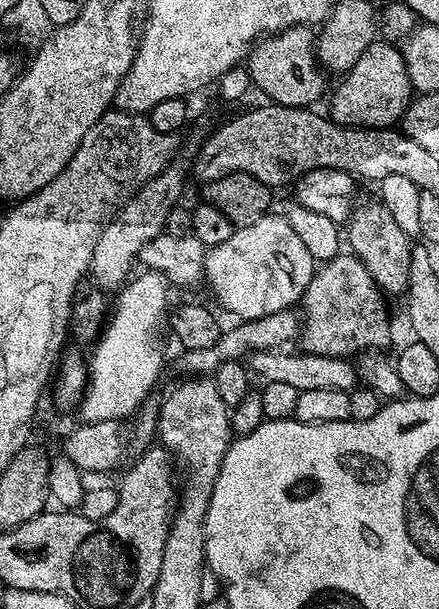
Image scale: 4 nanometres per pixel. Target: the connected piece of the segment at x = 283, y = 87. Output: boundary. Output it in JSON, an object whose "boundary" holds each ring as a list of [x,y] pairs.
{"boundary":[[[291,26],[278,34],[260,39],[248,51],[246,67],[251,85],[265,94],[269,103],[278,106],[315,107],[324,94],[325,71],[316,61],[314,34],[309,27]]]}

